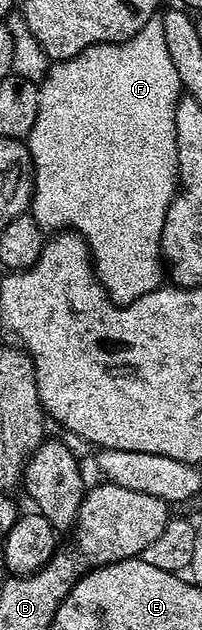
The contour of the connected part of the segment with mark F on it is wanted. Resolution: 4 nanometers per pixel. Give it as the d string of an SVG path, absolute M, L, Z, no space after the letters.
M156 17L151 19L133 37L129 37L125 41L121 41L120 43L98 43L89 49L85 49L81 53L77 53L73 57L52 62L47 71L47 75L44 76L42 82L38 84L38 88L39 100L37 101L37 121L33 121L33 129L28 133L25 140L27 151L31 154L31 170L33 172L33 186L31 188L31 205L29 213L39 222L39 226L43 228L44 232L58 233L68 229L78 231L79 236L83 238L86 250L89 252L89 263L95 272L95 278L98 279L99 284L107 291L107 296L109 296L111 302L114 303L115 306L128 307L130 303L136 303L138 299L145 297L145 293L156 291L164 280L165 260L161 254L163 249L161 233L163 232L163 226L165 225L167 210L169 209L171 202L175 200L175 192L179 186L179 158L177 157L177 149L179 146L177 145L177 129L175 128L175 110L177 109L177 105L181 98L181 88L179 85L179 78L177 77L177 69L173 69L173 60L169 57L169 49L165 49L165 31L163 29L162 18Z

